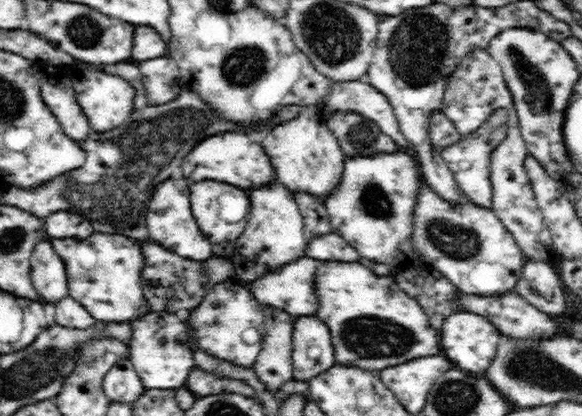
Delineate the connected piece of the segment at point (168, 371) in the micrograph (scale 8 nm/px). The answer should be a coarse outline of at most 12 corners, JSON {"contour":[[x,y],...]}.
{"contour":[[182,314],[127,322],[146,389],[178,389],[196,367]]}

